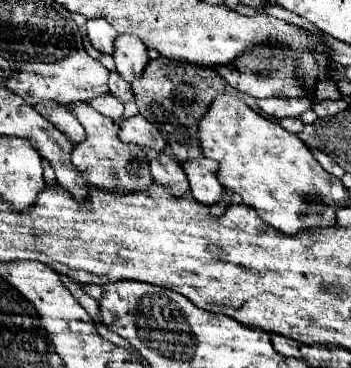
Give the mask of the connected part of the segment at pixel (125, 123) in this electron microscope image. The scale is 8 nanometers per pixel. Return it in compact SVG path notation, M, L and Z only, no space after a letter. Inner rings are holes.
M141 115L127 117L127 119L121 119L119 125L121 125L119 139L123 139L125 143L135 143L141 147L151 147L155 151L163 151L165 139L157 131L157 127L153 127L153 123L149 123L145 117L141 117Z

